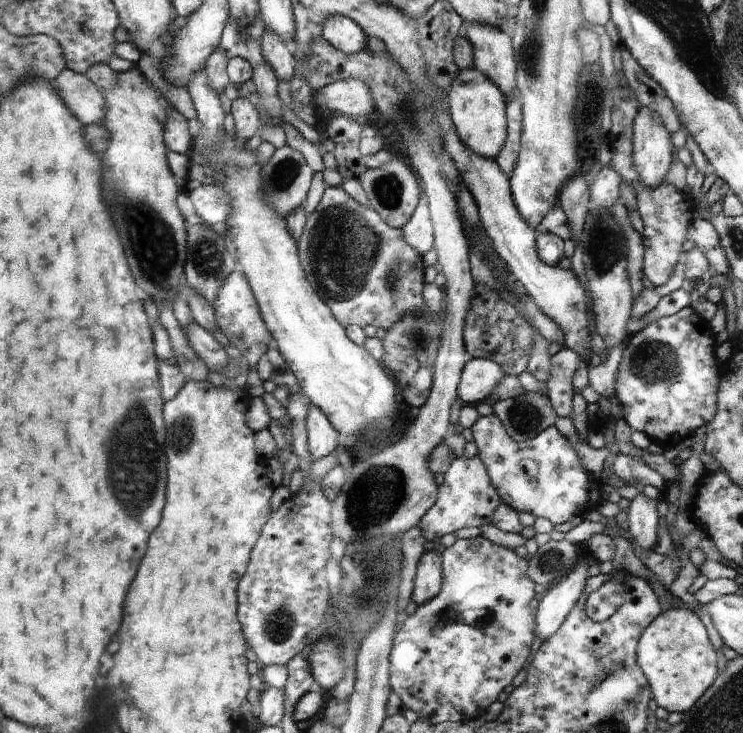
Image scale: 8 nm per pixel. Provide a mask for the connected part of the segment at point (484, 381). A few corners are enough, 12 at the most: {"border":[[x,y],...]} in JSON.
{"border":[[474,357],[462,370],[458,395],[478,406],[505,375],[497,362]]}

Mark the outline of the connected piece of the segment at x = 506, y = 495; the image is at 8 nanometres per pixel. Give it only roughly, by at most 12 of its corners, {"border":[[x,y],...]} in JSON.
{"border":[[472,426],[501,503],[554,526],[605,499],[572,444]]}

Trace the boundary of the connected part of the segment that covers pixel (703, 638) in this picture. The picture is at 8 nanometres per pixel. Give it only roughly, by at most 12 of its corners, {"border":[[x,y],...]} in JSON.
{"border":[[674,607],[641,635],[658,707],[688,712],[716,681],[696,614]]}

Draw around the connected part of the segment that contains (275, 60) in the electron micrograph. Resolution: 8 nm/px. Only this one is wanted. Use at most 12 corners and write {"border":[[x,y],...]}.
{"border":[[264,30],[262,56],[277,80],[293,77],[294,59],[286,42]]}

